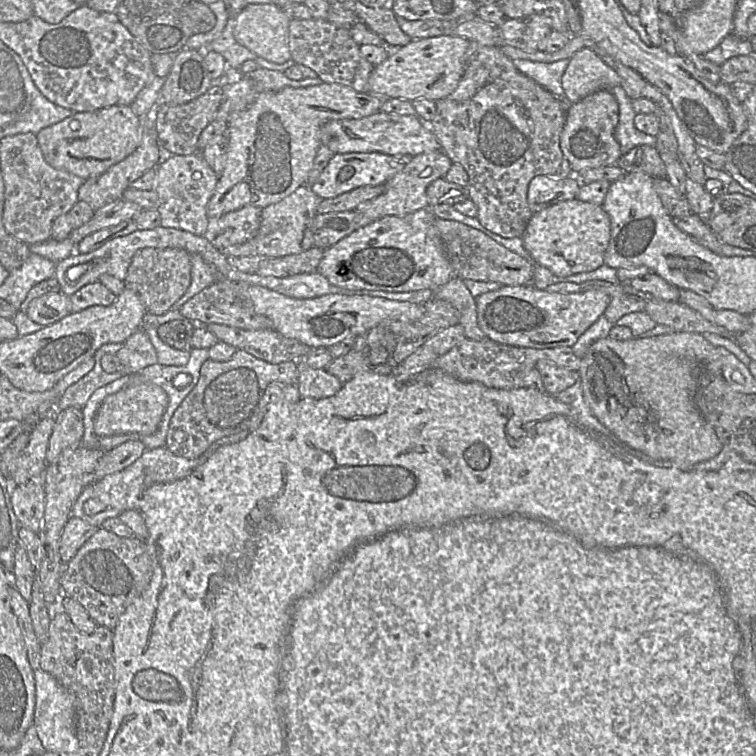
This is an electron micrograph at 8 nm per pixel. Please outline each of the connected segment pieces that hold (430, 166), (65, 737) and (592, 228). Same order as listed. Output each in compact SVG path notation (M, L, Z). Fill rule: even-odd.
M442 150L419 154L384 184L383 194L359 205L355 211L376 221L387 216L405 216L429 208L427 187L435 180L444 178L452 165L453 162Z
M35 670L36 703L33 727L43 745L50 752L72 753L78 750L76 710L73 695L51 674Z
M578 198L564 200L534 212L521 238L533 259L555 275L589 272L605 261L610 241L610 217L601 205Z

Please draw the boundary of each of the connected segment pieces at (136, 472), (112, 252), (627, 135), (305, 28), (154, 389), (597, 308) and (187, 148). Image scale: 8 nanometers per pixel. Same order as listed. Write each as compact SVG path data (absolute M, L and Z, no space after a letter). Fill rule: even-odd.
M166 446L145 449L142 456L127 468L107 475L85 487L72 508L72 517L79 517L87 523L101 527L110 518L118 518L124 511L139 511L144 491L156 483L168 483L188 476L197 466L203 464L209 453L196 459L176 456Z
M159 226L151 230L136 230L135 232L126 236L115 238L97 250L86 254L74 253L72 256L69 256L56 263L54 278L60 284L60 292L67 296L73 295L75 292L88 284L98 282L99 278L103 274L112 275L124 282L134 255L137 251L147 247L159 249L178 248L186 250L191 255L198 254L206 263L212 265L215 268L220 277L225 279L228 279L230 269L232 268L229 265L226 256L223 255L220 250L215 248L204 236L197 236L188 231L176 228L166 228ZM77 263L82 264L83 273L81 274L81 277L77 283L69 283L66 278L66 273L70 267Z
M621 85L611 89L619 105L619 119L615 129L615 137L620 144L622 154L636 146L655 146L657 136L638 130L634 124L637 115L632 106L632 99Z
M292 19L289 24L289 50L291 59L314 70L325 83L349 86L357 92L369 92L368 79L373 65L360 54L350 29L337 26L327 19Z
M145 381L128 385L104 399L95 418L95 434L98 437L124 433L153 434L159 426L168 401L166 391L155 383Z
M503 285L476 298L478 324L486 337L500 344L532 348L572 347L604 314L611 298L600 290L558 293L533 285Z
M212 85L196 99L179 105L159 104L154 111L154 127L158 144L173 155L190 155L199 153L198 139L203 129L215 118L221 105L224 88Z

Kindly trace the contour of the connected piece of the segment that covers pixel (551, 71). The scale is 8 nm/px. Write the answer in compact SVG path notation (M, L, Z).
M515 59L513 62L519 72L534 79L553 95L564 99L562 77L569 65L570 59L561 59L551 63L528 59Z

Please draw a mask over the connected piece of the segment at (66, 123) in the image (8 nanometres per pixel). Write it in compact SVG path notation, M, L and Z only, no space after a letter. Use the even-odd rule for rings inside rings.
M114 105L90 112L73 112L64 120L41 129L36 137L51 167L86 180L104 173L137 149L142 138L142 120L130 106Z

